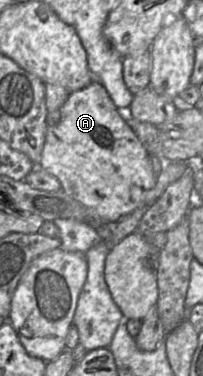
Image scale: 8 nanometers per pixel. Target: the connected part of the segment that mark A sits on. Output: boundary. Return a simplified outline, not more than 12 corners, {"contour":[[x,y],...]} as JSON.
{"contour":[[98,81],[35,165],[108,223],[146,206],[151,156]]}

